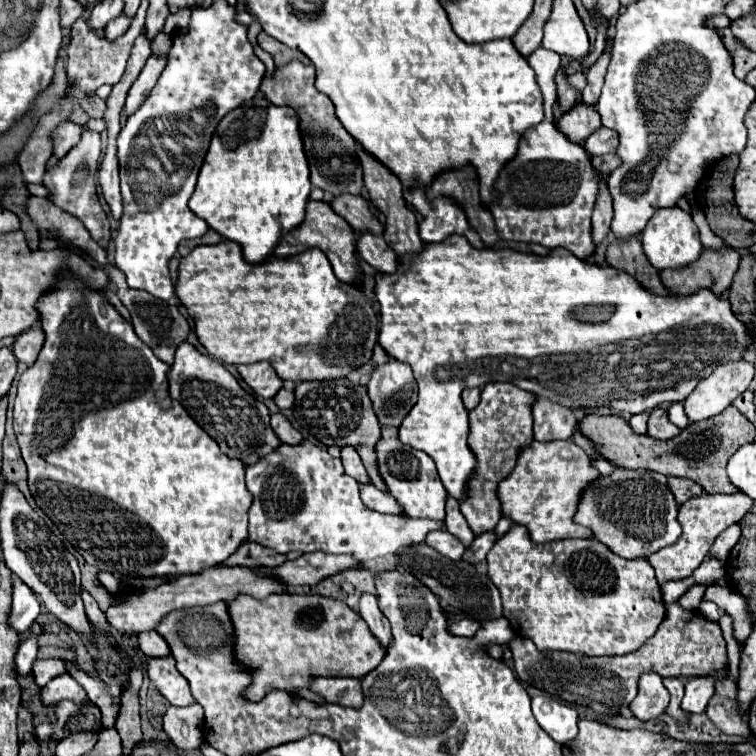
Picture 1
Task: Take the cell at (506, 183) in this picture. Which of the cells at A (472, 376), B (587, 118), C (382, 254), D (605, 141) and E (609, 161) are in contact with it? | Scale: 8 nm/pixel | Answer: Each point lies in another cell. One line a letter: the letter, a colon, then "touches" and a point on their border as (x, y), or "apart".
A: touches (569, 251)
B: touches (565, 136)
C: apart
D: touches (586, 151)
E: touches (593, 166)

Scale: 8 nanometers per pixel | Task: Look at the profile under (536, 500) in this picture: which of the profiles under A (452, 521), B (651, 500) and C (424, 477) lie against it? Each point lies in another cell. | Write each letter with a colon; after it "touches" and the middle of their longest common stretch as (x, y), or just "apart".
A: apart
B: touches (576, 505)
C: apart

